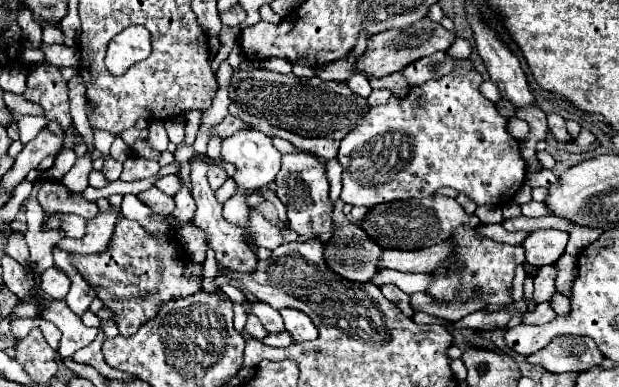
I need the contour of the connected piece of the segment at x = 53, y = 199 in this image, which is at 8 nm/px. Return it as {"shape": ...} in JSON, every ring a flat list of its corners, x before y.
{"shape":[[40,187,36,199,44,211,44,219,50,219,56,213,76,213,86,221,92,221,100,213,96,203,84,201,78,193,70,193,66,187]]}

